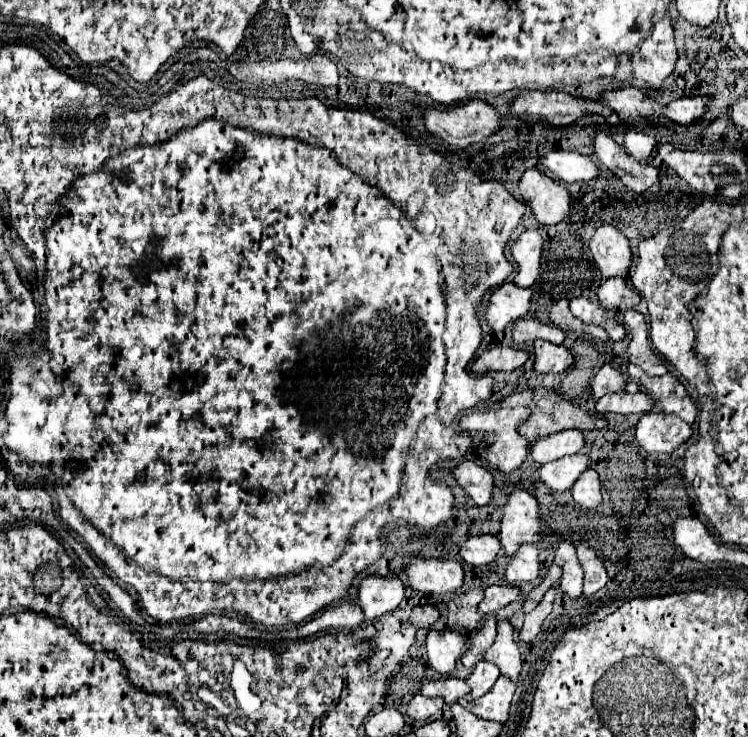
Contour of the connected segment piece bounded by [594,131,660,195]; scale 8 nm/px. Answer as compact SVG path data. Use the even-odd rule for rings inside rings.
M604 131L596 133L594 151L596 151L596 157L600 159L600 163L606 169L610 169L610 173L616 175L636 195L648 191L660 179L658 167L654 167L650 163L638 163L634 157L630 157L626 153L624 147L620 147Z

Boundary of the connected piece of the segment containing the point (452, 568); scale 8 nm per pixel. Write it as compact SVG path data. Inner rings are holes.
M418 555L408 557L406 575L410 587L424 595L454 593L464 585L464 569L458 561L450 559L422 559Z

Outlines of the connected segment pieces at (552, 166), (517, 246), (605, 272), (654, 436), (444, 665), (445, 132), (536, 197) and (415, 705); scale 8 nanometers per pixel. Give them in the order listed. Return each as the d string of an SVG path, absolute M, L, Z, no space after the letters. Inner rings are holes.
M550 151L546 157L540 159L540 165L546 165L546 169L552 171L558 181L568 185L600 177L598 165L594 165L590 157L584 157L576 151Z
M528 229L520 235L520 239L512 247L514 257L514 277L512 281L522 287L532 287L540 273L540 259L542 259L542 235L538 229Z
M598 227L590 241L590 251L594 255L594 265L598 267L604 279L628 273L632 261L630 241L616 227Z
M646 413L636 425L636 439L648 453L672 453L692 437L692 427L678 415Z
M432 629L426 637L426 647L428 647L428 661L430 665L446 675L456 667L458 657L464 653L466 639L452 631L452 629Z
M472 99L450 111L430 109L426 113L426 129L460 149L498 133L502 127L500 113L480 99Z
M528 169L520 183L522 199L532 207L534 219L542 225L558 225L568 219L572 209L572 197L566 187L540 173L538 169Z
M416 695L408 703L406 715L414 721L428 721L430 717L434 717L436 713L442 711L442 705L444 705L444 699L440 699L440 697L430 699L430 697L424 697L424 695Z

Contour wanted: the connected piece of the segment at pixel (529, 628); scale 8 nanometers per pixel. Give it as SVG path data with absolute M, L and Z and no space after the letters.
M550 589L550 591L544 595L544 599L538 603L538 607L536 607L534 611L526 613L524 627L522 627L522 631L520 631L520 639L522 639L524 643L532 643L532 639L540 633L540 627L542 627L544 619L546 619L546 617L550 615L550 611L552 611L554 595L556 595L556 591Z

